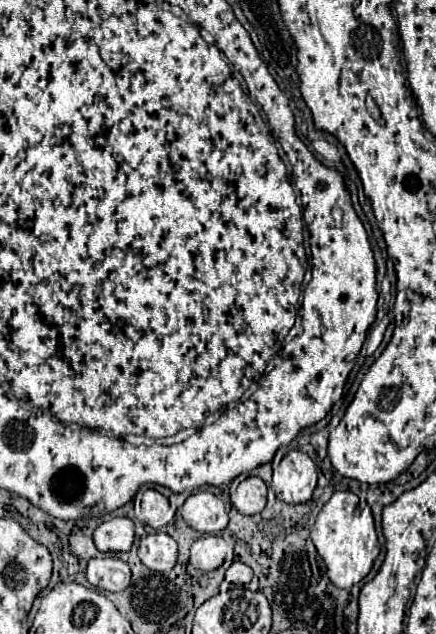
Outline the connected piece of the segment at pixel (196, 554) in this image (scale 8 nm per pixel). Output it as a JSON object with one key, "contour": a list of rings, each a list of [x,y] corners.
{"contour":[[[201,536],[190,549],[189,563],[197,570],[211,572],[217,570],[225,560],[227,542],[221,536]]]}

